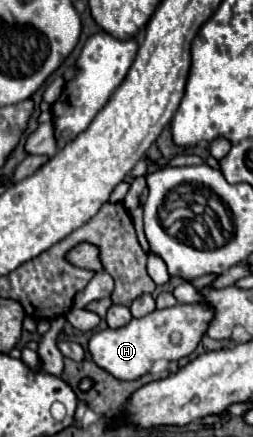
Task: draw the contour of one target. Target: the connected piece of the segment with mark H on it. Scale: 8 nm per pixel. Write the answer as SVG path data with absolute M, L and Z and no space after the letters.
M191 303L191 305L175 305L169 309L155 309L153 313L131 319L125 327L119 329L105 329L91 337L89 353L93 361L107 369L117 379L137 379L149 373L151 365L159 359L177 361L181 357L191 355L201 337L205 335L205 327L209 327L209 319L213 319L213 311L205 307L205 303Z

